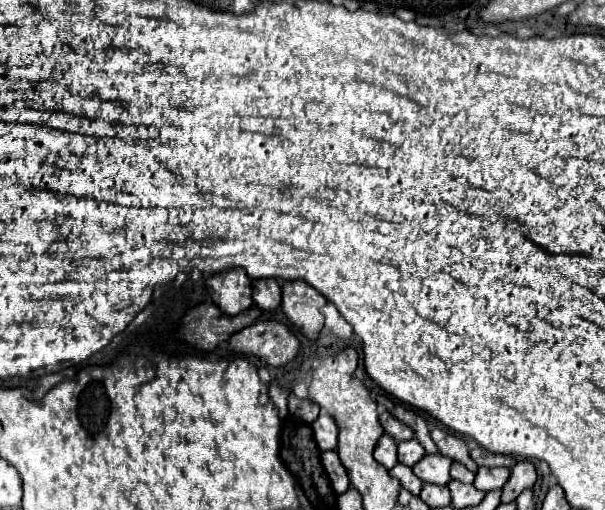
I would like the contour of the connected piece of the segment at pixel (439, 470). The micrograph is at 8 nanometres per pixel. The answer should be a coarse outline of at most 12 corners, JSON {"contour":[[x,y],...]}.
{"contour":[[426,454],[412,470],[422,482],[446,486],[452,460]]}

